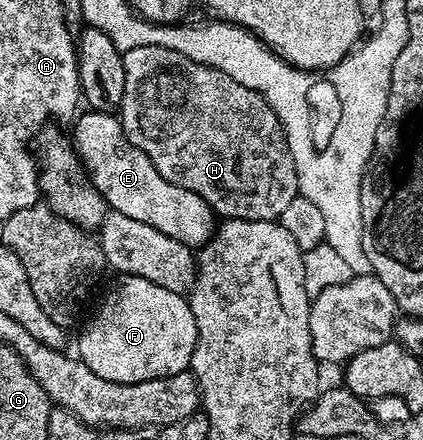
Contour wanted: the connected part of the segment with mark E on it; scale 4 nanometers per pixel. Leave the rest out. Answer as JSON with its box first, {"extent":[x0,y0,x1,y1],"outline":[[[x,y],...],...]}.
{"extent":[74,110,217,244],"outline":[[[90,110],[84,113],[83,117],[80,115],[74,121],[75,153],[79,155],[87,177],[103,195],[108,209],[137,218],[137,222],[145,222],[145,226],[153,226],[153,230],[161,230],[161,234],[169,234],[169,238],[177,238],[177,242],[182,244],[206,244],[215,233],[217,214],[208,206],[205,198],[193,194],[193,190],[185,190],[185,186],[173,186],[173,182],[161,178],[146,154],[129,142],[118,115]]]}

